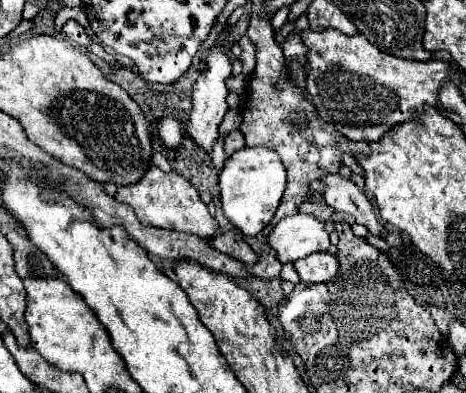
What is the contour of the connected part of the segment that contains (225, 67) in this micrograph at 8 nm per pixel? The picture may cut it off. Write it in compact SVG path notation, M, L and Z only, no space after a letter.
M224 45L224 47L214 47L208 53L208 57L206 57L206 69L200 73L200 77L196 79L194 89L192 89L192 109L190 109L190 115L188 115L186 133L206 153L212 151L212 147L214 147L214 143L218 139L218 125L222 123L222 117L228 111L228 105L226 105L228 89L226 89L226 83L224 83L224 79L232 73L228 49L230 49L230 45Z

